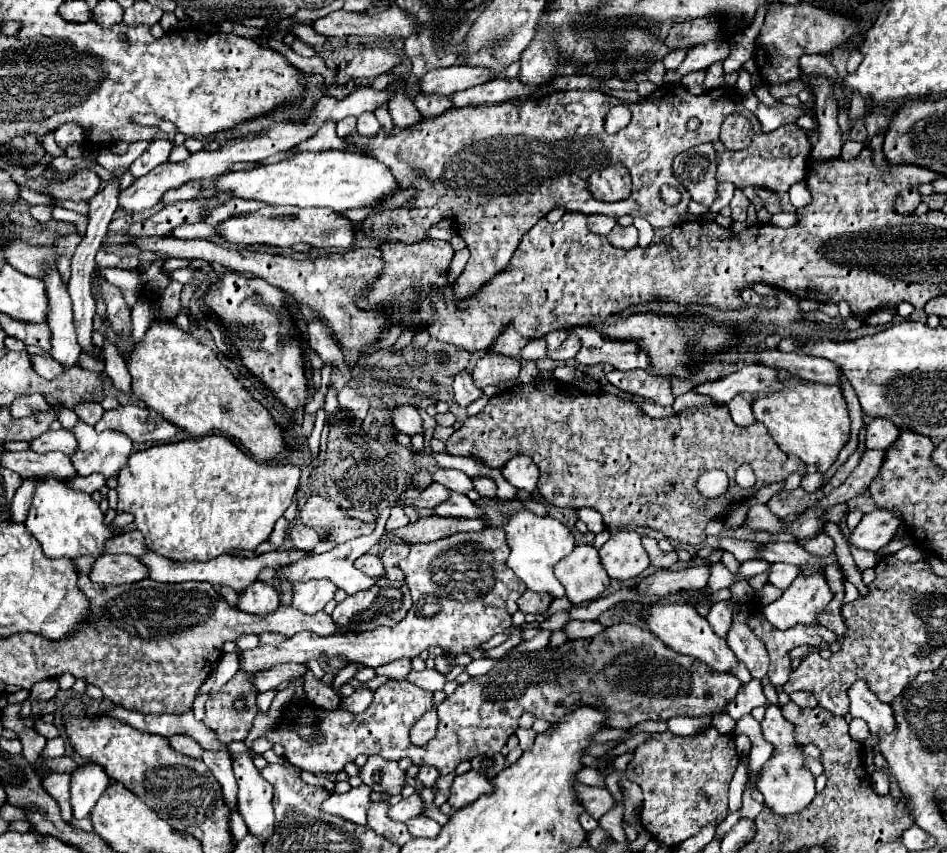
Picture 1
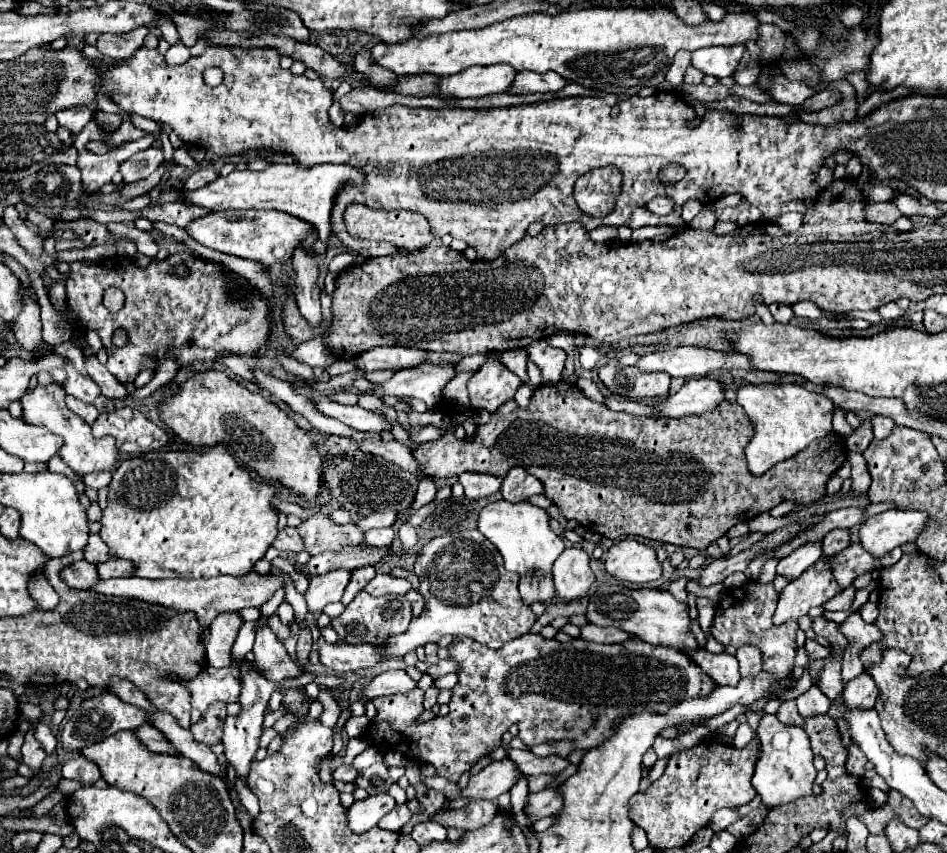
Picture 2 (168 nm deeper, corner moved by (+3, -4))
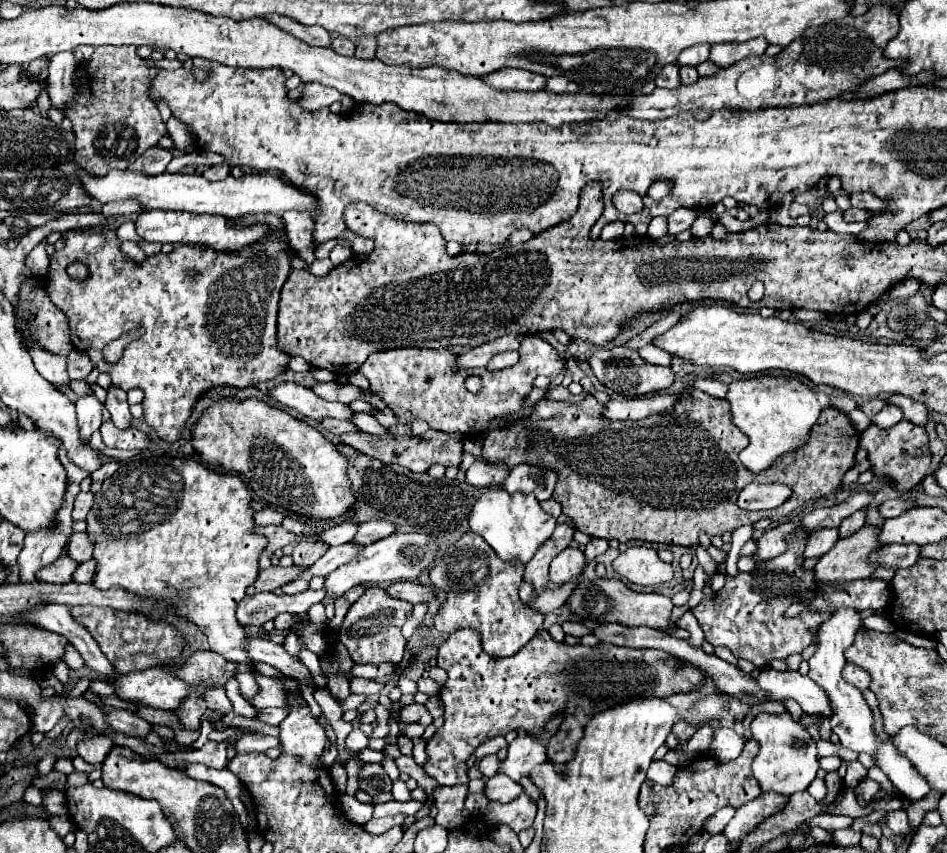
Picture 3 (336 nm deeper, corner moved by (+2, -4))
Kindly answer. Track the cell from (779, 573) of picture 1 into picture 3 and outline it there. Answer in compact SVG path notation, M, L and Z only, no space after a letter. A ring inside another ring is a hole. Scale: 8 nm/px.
M825 528L825 530L811 532L811 536L807 540L805 558L827 554L827 550L831 550L837 540L839 540L839 530L837 528Z

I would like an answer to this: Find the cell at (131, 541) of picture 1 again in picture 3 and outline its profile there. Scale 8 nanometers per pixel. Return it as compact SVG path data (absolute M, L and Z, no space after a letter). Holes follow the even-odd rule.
M73 532L67 544L67 554L73 558L77 564L87 562L91 558L91 542L85 532Z

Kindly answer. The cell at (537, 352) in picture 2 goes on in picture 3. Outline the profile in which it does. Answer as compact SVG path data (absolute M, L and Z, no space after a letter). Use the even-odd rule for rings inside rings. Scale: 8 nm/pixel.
M527 336L519 348L519 362L503 370L487 368L461 368L453 370L455 360L447 358L447 350L423 350L423 348L395 348L387 352L371 354L359 368L371 384L371 390L391 408L399 424L411 424L415 418L425 420L433 430L447 434L459 432L469 438L483 434L491 420L521 410L523 400L533 390L535 376L549 376L551 380L561 374L563 362L557 352L547 346L539 336ZM479 376L483 380L483 392L471 394L465 390L465 378Z

